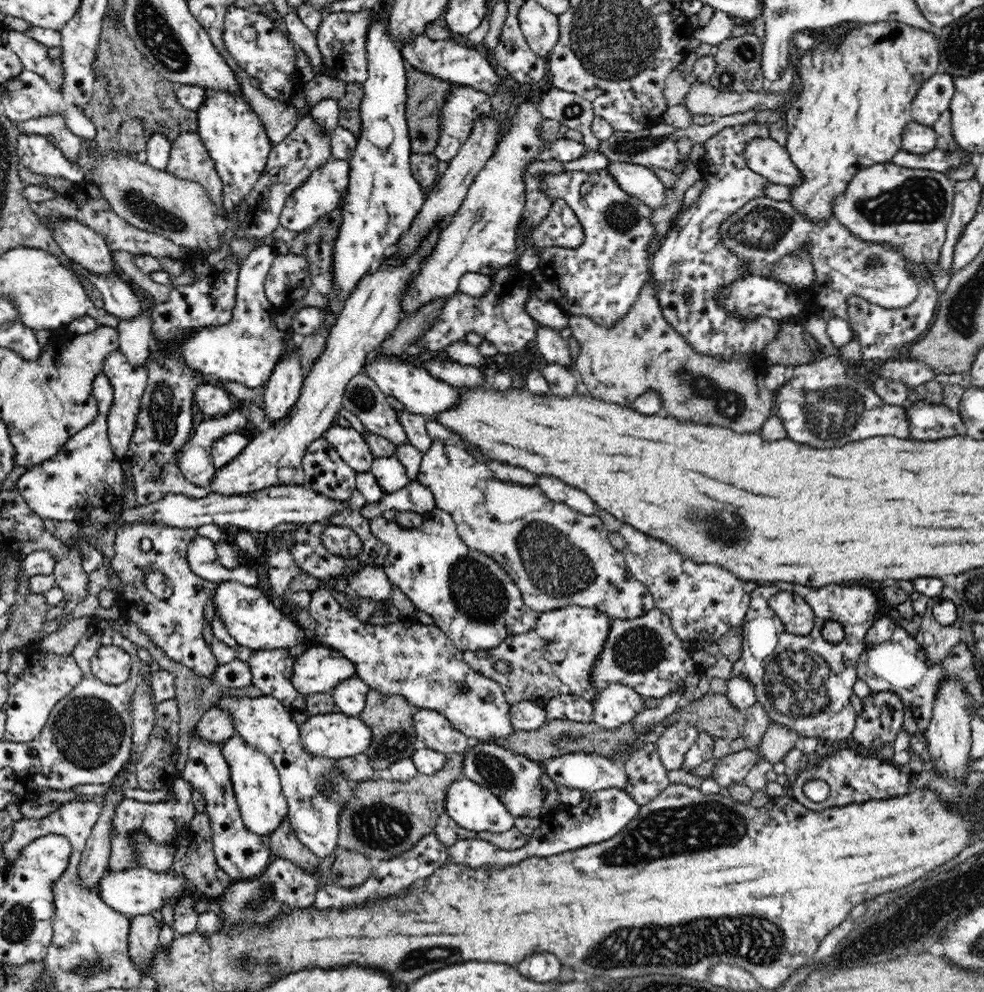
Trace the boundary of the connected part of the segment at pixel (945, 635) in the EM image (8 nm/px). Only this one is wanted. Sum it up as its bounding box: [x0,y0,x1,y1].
[917,603,965,664]

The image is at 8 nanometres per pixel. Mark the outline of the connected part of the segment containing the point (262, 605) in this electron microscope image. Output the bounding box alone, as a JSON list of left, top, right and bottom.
[213,582,313,651]

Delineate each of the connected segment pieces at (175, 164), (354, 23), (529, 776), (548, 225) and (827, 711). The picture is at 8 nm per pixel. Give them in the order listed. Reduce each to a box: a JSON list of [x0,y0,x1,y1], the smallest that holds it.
[[165,131,222,217],[315,8,372,82],[463,741,546,818],[520,198,584,272],[731,582,882,745]]

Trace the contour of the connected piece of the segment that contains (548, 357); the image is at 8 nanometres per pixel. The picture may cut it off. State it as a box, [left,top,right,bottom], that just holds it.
[536,325,575,370]

